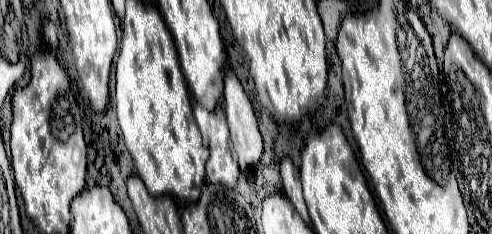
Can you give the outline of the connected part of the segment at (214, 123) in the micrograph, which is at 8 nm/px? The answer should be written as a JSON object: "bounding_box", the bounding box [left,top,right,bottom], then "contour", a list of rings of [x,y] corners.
{"bounding_box":[192,97,240,187],"contour":[[[192,97],[192,107],[204,143],[210,149],[210,159],[206,161],[206,179],[210,183],[234,187],[240,177],[240,169],[236,157],[232,157],[224,109],[218,105],[214,111],[206,111],[206,107],[198,105],[194,97]]]}

